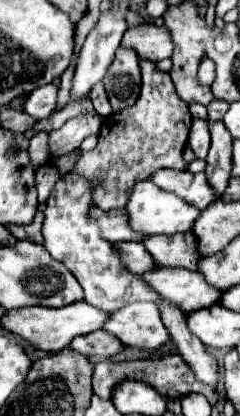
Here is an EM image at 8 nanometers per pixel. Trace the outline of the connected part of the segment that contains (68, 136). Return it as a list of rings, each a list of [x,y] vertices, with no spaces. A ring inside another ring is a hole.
[[[81,113],[73,119],[69,119],[61,129],[55,129],[49,133],[49,145],[51,145],[51,155],[59,157],[65,153],[71,153],[79,149],[83,139],[87,135],[97,135],[101,127],[101,119],[97,115],[87,115]]]

